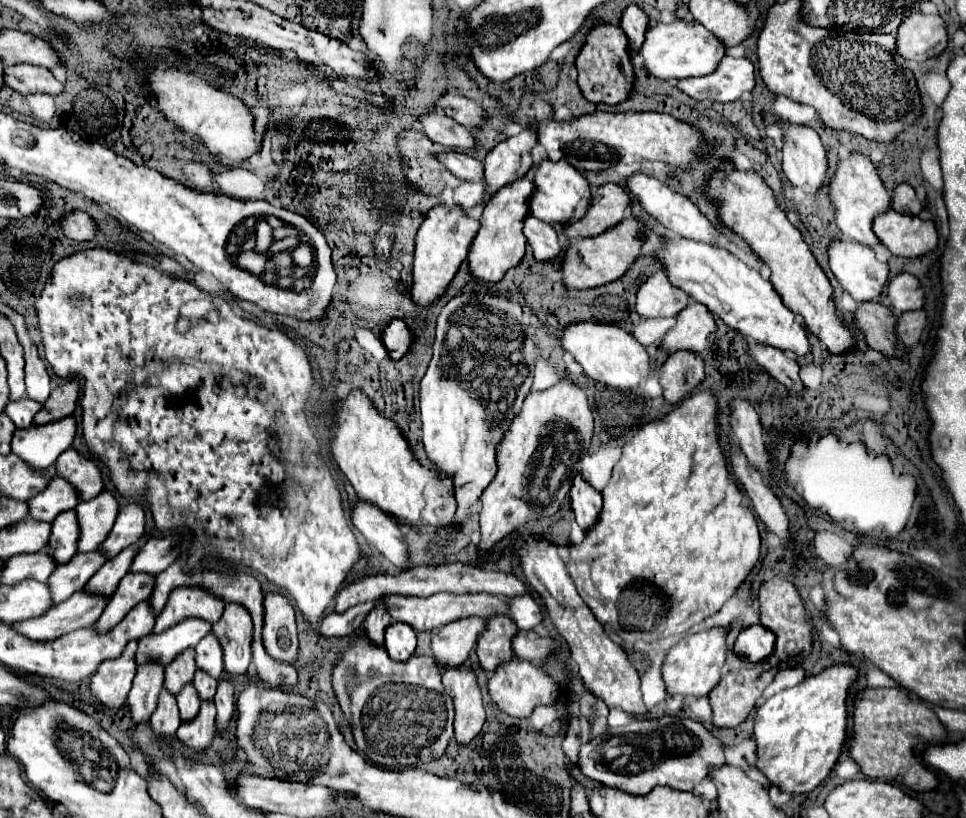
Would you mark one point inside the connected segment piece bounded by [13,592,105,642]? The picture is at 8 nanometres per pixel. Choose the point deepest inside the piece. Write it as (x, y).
(81, 610)

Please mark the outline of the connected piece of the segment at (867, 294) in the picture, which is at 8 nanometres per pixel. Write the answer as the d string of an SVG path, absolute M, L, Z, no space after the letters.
M833 242L829 246L829 264L839 284L857 302L875 300L889 278L889 266L879 262L871 248L857 242Z

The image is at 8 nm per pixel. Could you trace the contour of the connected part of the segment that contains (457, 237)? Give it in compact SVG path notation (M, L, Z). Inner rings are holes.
M437 204L433 206L419 232L417 232L417 246L415 246L415 266L413 266L413 290L411 296L419 306L427 306L433 300L437 300L449 282L453 280L455 272L459 270L461 262L467 258L471 242L479 230L479 222L469 218L461 206L447 206Z

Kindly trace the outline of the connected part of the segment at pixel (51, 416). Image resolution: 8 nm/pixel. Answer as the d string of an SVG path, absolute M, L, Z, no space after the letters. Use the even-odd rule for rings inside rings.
M77 380L57 386L47 398L47 402L43 404L43 408L35 414L33 424L43 426L43 424L57 422L71 416L75 410L75 402L77 402Z

